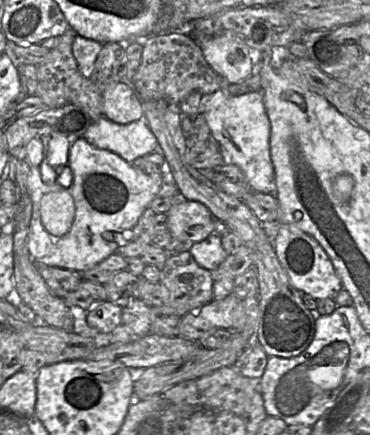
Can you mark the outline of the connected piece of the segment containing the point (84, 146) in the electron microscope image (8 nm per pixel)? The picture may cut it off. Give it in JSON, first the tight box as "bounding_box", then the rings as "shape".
{"bounding_box":[20,137,165,273],"shape":[[[83,137],[75,140],[69,147],[67,164],[72,173],[72,184],[66,188],[74,200],[75,217],[70,230],[65,235],[56,237],[49,234],[42,225],[40,201],[46,193],[65,189],[57,183],[58,175],[54,184],[44,184],[40,168],[33,165],[28,157],[20,163],[32,201],[27,238],[30,256],[49,266],[80,273],[116,252],[119,241],[137,224],[165,182],[162,175],[142,172],[119,155],[94,147]]]}

